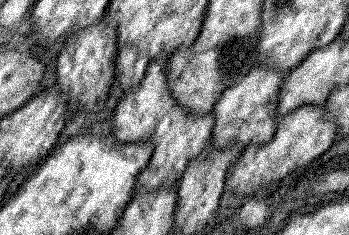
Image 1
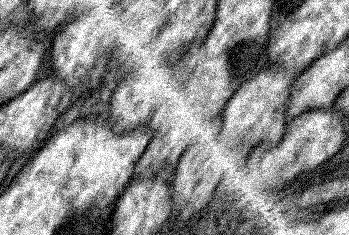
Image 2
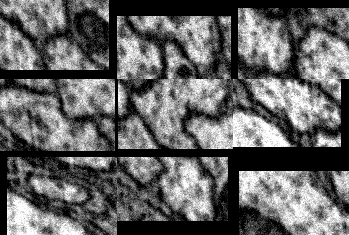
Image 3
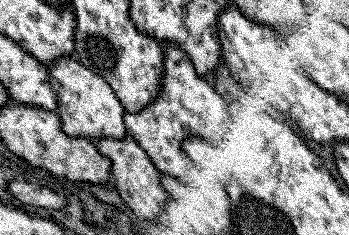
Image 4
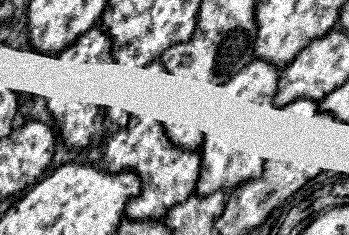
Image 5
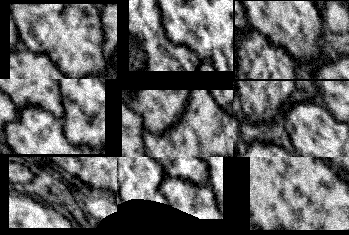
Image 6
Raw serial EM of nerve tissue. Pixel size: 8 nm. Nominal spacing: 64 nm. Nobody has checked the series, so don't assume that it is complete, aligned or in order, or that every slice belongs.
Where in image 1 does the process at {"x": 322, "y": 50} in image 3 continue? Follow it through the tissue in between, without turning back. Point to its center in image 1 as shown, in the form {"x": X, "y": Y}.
{"x": 1, "y": 81}

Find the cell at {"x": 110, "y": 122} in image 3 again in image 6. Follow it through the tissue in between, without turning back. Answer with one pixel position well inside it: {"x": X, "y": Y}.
{"x": 139, "y": 175}

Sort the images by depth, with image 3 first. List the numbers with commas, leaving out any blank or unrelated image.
3, 4, 2, 1, 6, 5

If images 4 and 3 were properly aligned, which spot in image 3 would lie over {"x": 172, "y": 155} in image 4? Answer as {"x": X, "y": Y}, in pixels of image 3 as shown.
{"x": 177, "y": 139}

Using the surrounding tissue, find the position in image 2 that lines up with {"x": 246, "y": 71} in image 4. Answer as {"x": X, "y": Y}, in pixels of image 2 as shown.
{"x": 94, "y": 54}

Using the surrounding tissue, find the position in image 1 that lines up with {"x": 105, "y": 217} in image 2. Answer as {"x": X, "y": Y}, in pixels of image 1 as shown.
{"x": 111, "y": 224}

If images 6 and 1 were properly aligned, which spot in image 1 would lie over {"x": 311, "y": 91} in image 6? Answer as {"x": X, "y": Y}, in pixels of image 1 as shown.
{"x": 37, "y": 89}

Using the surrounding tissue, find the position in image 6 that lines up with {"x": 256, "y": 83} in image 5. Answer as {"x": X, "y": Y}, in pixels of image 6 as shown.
{"x": 86, "y": 99}

